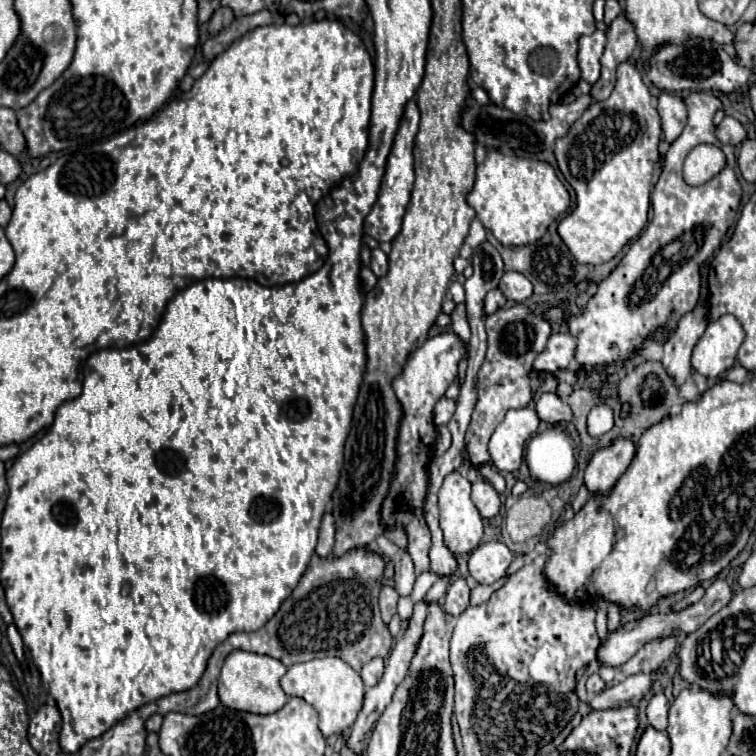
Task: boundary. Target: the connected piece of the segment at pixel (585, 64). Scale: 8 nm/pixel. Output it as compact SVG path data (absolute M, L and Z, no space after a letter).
M596 29L592 35L580 37L578 43L578 65L582 71L582 79L590 85L598 81L600 77L600 57L604 53L606 45L606 33Z

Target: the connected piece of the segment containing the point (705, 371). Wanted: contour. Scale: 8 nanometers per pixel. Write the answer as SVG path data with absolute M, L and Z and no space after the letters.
M722 315L712 321L692 353L692 367L704 377L720 377L736 359L744 341L744 329L734 315Z

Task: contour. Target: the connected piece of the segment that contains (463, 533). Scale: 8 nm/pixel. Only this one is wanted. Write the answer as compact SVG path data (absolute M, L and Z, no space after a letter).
M452 471L444 477L444 483L438 493L438 505L440 505L440 529L444 533L444 545L458 557L460 553L470 553L480 545L484 525L482 515L478 513L476 505L470 499L470 481L464 479L458 471Z

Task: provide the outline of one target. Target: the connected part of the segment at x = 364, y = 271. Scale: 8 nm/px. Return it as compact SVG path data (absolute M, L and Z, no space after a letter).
M362 266L360 269L360 280L364 292L369 292L375 287L378 279L368 266Z

